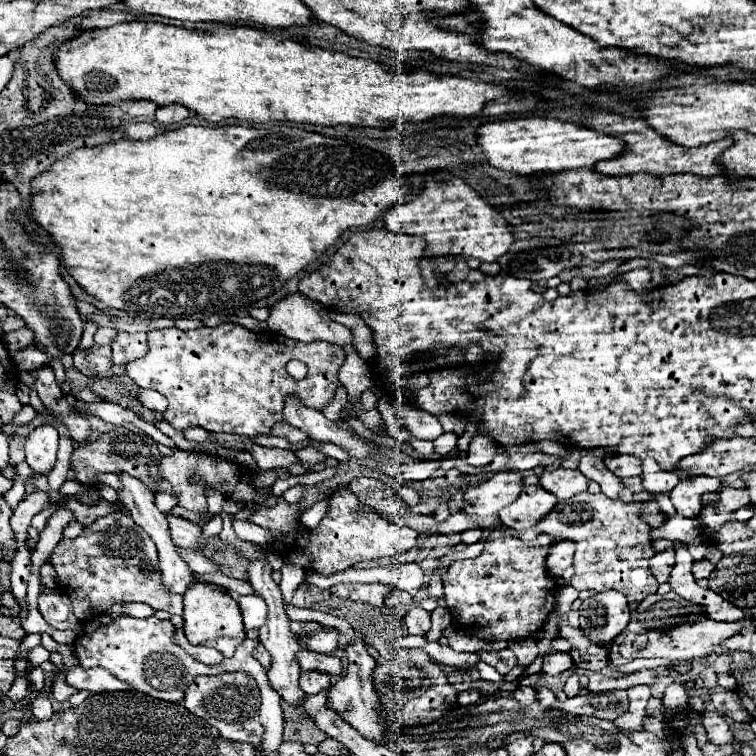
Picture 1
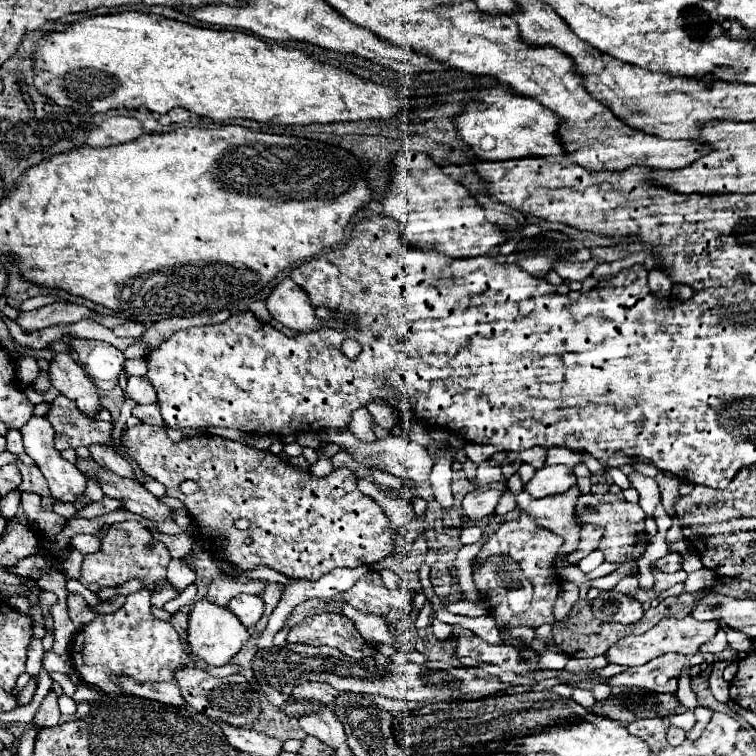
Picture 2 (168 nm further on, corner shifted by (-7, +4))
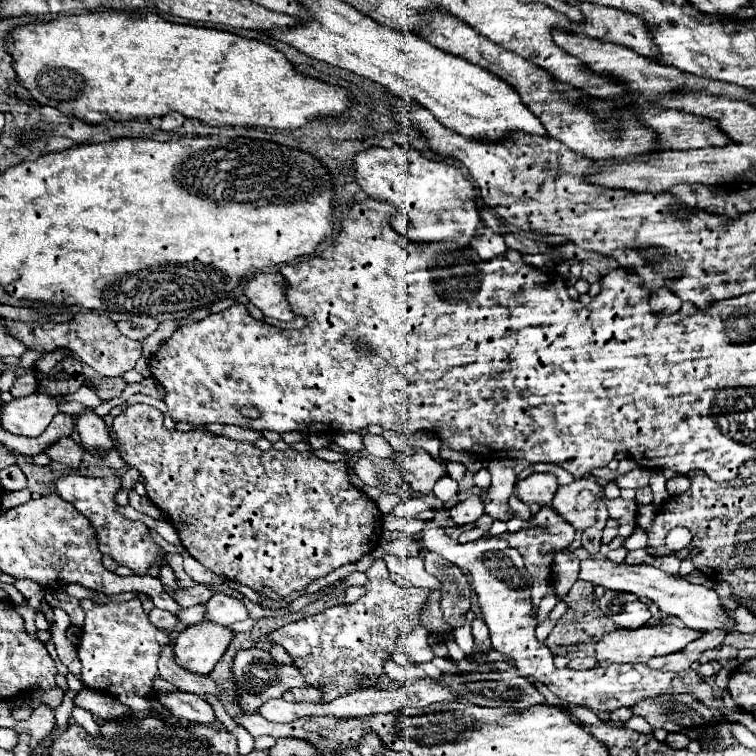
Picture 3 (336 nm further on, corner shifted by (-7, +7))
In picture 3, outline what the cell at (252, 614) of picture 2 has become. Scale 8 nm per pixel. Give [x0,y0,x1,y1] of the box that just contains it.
[205,593,249,625]

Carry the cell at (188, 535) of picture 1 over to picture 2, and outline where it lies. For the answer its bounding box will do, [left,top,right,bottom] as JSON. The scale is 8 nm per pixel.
[75,456,173,522]

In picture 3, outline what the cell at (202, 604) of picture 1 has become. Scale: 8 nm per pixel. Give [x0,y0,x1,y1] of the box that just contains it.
[175,619,235,675]

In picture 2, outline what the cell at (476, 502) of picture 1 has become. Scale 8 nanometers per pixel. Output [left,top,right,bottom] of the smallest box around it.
[463,484,503,520]

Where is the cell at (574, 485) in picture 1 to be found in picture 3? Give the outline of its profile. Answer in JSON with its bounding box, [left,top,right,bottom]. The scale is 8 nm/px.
[517,473,559,505]

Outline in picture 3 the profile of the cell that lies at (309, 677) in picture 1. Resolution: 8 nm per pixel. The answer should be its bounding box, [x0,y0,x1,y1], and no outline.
[283,687,323,701]

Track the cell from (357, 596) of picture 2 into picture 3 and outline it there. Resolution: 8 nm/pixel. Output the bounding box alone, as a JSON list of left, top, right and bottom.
[261,559,429,701]

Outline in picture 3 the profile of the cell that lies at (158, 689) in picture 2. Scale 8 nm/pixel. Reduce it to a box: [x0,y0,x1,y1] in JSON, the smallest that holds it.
[159,691,217,727]

